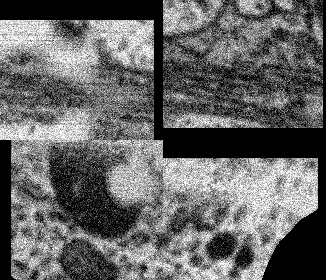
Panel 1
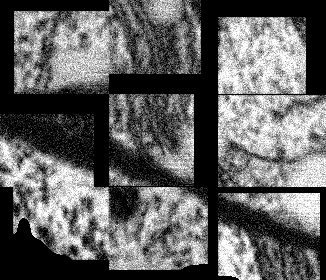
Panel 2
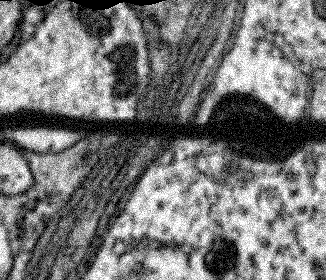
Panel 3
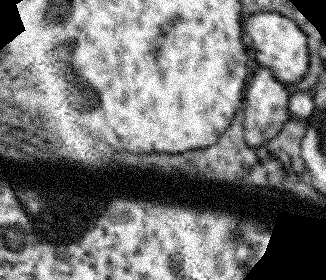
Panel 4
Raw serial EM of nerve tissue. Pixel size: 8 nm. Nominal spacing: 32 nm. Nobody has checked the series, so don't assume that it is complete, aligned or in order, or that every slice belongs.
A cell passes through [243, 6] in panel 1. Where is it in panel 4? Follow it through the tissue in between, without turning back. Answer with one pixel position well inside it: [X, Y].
[266, 110]

